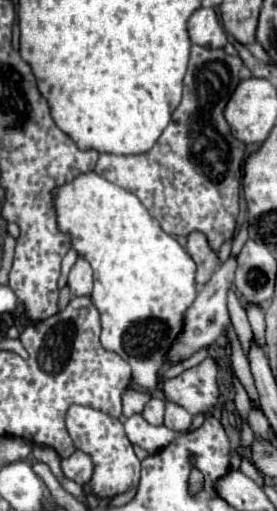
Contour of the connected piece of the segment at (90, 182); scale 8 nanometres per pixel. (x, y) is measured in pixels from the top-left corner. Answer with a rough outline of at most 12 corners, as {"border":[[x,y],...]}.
{"border":[[57,186],[101,344],[155,390],[195,262],[135,194]]}

